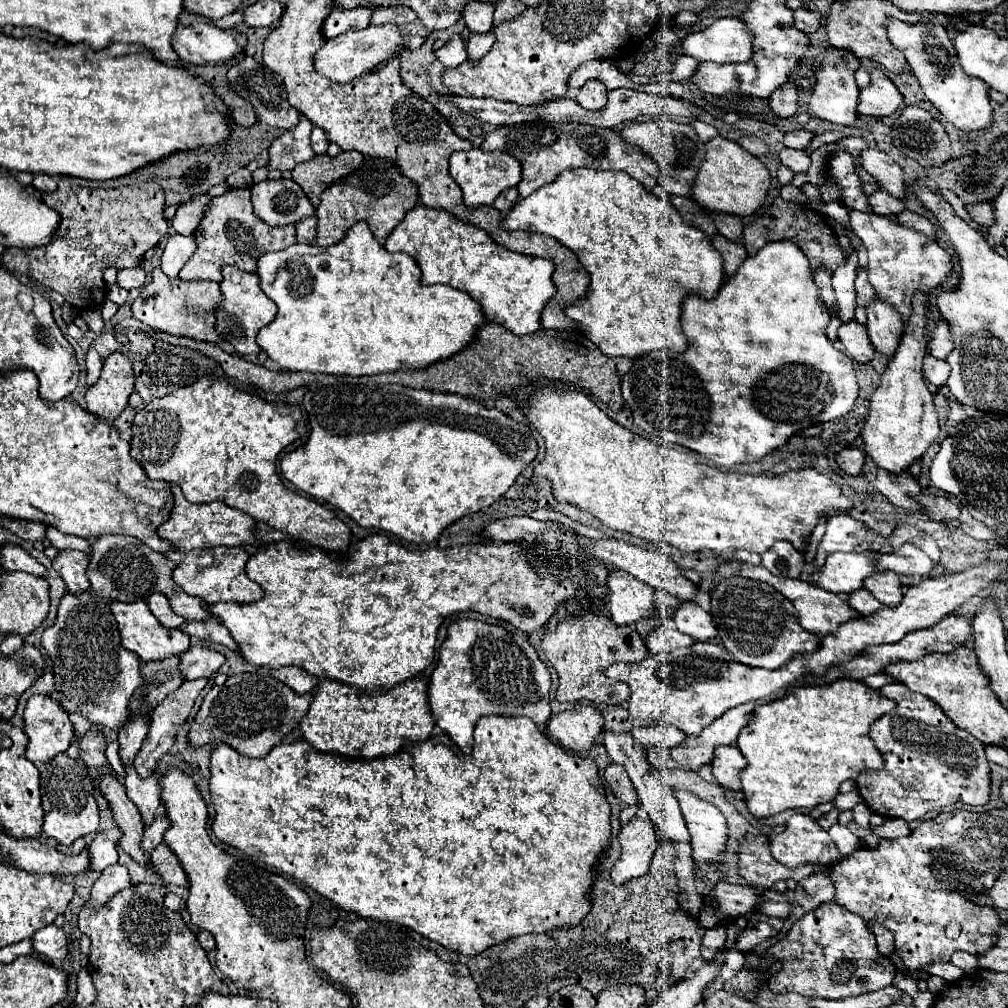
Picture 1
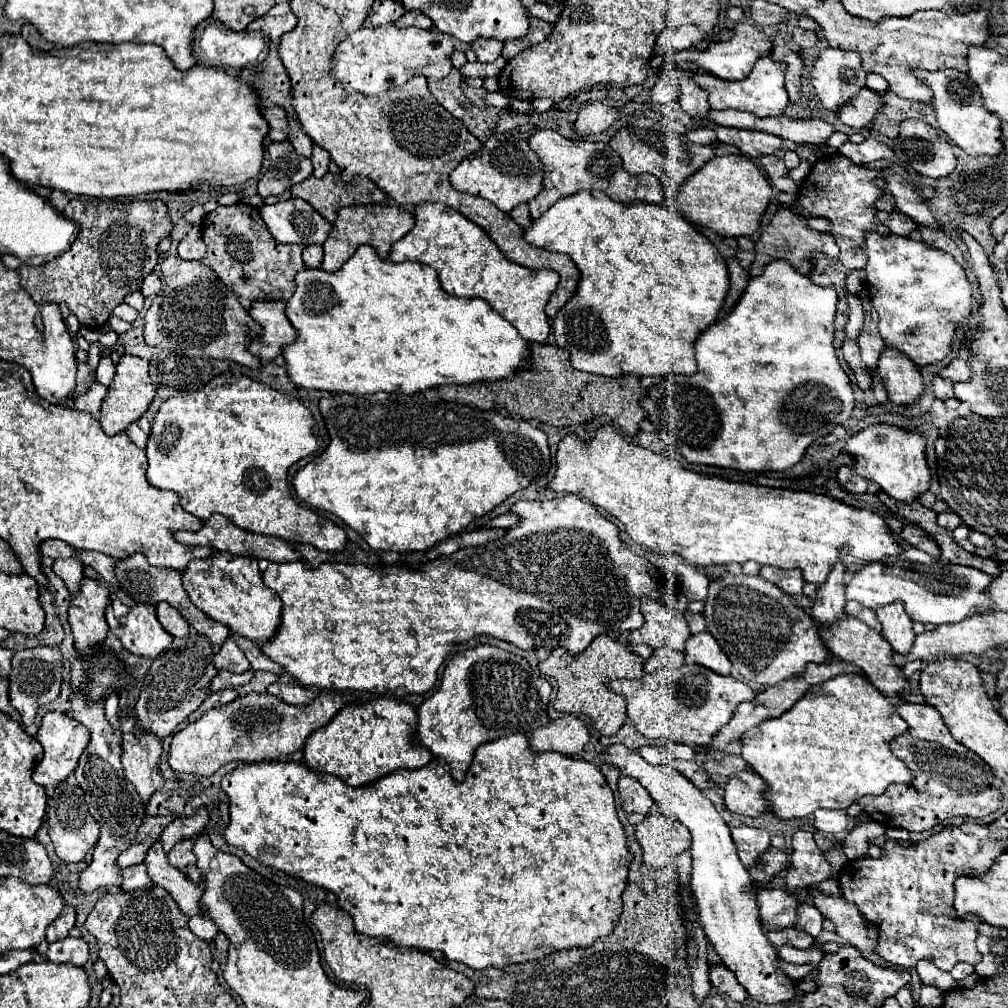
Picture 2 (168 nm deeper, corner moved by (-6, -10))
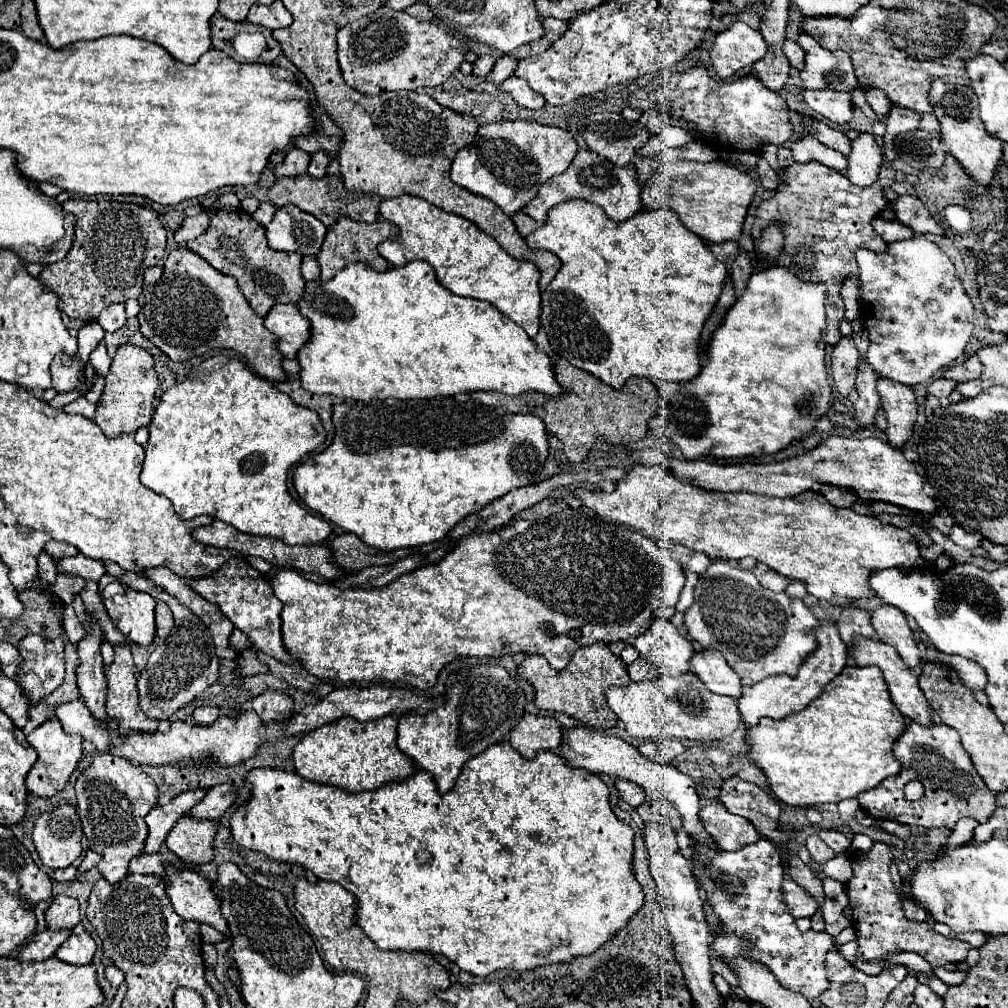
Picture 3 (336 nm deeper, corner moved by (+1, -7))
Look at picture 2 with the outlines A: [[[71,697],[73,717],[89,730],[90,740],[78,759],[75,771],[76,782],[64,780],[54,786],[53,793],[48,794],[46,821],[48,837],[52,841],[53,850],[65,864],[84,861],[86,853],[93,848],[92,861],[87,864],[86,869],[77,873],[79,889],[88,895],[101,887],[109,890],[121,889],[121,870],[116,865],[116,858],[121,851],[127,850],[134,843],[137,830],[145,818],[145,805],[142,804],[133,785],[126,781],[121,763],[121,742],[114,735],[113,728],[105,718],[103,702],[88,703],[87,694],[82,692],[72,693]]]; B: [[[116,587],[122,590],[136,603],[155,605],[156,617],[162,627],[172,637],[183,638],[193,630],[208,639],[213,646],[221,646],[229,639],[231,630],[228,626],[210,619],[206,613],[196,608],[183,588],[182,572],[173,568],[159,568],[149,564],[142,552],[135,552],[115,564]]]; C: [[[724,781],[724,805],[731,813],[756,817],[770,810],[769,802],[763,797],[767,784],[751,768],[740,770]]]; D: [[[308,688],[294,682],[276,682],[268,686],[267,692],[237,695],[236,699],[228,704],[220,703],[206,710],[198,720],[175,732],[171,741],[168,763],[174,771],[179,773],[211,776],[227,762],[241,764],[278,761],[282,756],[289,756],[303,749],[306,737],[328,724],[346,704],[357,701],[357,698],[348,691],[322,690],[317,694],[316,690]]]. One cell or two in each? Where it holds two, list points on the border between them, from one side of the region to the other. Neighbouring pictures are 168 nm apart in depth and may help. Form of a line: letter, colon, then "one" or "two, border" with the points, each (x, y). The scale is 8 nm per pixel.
A: two, border (76, 781), (76, 784), (83, 791), (87, 810), (99, 826), (99, 841), (93, 848)
B: two, border (154, 604), (159, 601), (166, 601), (192, 629)
C: one
D: two, border (266, 692), (272, 693), (287, 703), (295, 705), (308, 703), (317, 694)

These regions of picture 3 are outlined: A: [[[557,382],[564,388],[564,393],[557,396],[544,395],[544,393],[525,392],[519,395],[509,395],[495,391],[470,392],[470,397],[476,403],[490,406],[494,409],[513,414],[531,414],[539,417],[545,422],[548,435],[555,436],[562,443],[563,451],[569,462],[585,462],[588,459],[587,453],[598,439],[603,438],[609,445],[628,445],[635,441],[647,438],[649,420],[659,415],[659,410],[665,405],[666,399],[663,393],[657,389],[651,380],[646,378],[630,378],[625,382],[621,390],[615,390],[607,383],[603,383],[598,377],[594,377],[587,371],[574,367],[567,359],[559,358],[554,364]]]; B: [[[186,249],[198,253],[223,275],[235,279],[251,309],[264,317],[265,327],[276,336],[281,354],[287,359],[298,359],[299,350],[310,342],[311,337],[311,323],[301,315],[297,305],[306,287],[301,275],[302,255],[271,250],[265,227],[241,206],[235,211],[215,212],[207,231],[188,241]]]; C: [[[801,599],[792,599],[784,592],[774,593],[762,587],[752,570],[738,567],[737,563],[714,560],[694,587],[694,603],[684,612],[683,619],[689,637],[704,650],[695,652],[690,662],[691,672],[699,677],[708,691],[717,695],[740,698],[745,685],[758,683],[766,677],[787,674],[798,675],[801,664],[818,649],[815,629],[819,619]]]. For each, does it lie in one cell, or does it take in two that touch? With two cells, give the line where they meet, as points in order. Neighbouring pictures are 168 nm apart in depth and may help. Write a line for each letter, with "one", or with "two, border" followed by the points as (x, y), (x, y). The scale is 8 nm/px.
A: one
B: two, border (296, 304), (291, 302), (277, 303), (264, 317)
C: two, border (704, 650), (714, 649), (745, 684)

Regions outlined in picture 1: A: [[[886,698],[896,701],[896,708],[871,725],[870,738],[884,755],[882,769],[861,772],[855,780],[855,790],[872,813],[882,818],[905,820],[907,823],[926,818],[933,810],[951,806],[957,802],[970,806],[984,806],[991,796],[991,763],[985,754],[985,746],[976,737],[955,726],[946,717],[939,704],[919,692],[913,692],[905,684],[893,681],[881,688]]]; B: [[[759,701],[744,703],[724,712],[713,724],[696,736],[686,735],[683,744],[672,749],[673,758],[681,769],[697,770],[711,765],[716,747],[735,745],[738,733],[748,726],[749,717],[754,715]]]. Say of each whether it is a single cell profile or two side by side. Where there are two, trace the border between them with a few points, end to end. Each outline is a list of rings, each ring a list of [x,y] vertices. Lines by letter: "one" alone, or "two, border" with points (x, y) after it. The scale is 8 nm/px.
A: one
B: one

